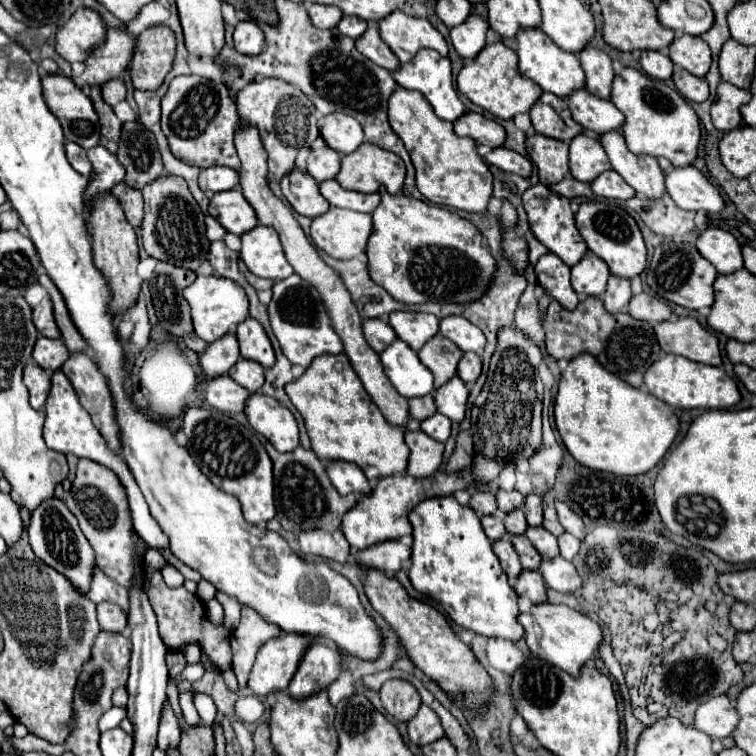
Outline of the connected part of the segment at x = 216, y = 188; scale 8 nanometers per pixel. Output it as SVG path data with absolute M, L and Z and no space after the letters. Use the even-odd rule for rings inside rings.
M212 166L200 172L200 188L204 192L224 192L238 186L238 172L226 166Z

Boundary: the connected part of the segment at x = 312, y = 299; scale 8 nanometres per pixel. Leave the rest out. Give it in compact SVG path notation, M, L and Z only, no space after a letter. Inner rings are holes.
M292 274L286 280L278 280L274 284L274 296L272 296L272 302L268 304L268 316L270 316L272 332L276 334L282 352L292 364L300 364L308 368L310 362L320 354L342 352L342 340L332 330L330 318L324 310L324 304L318 292L296 274Z

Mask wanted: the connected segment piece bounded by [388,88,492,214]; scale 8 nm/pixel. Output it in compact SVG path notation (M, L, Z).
M398 88L390 96L388 118L392 130L404 142L412 164L416 168L416 186L424 198L438 206L450 206L464 212L484 214L492 196L492 174L488 164L476 152L472 138L460 138L452 130L452 122L444 122L434 116L430 104L420 92Z

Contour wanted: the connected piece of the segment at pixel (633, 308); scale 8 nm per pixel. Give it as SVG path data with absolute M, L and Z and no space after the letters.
M642 292L642 294L632 296L632 300L628 304L628 314L636 320L646 320L650 324L658 324L658 322L670 318L672 310L664 300Z

